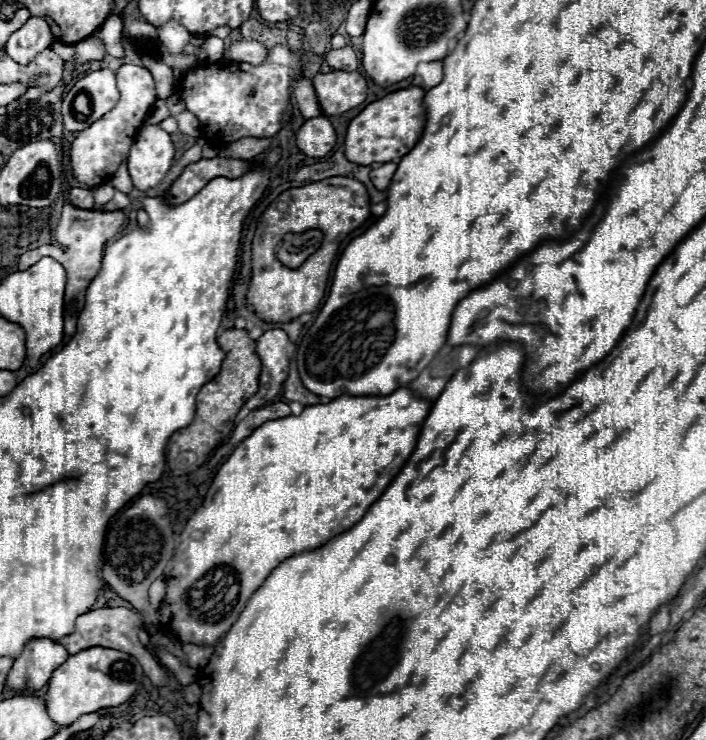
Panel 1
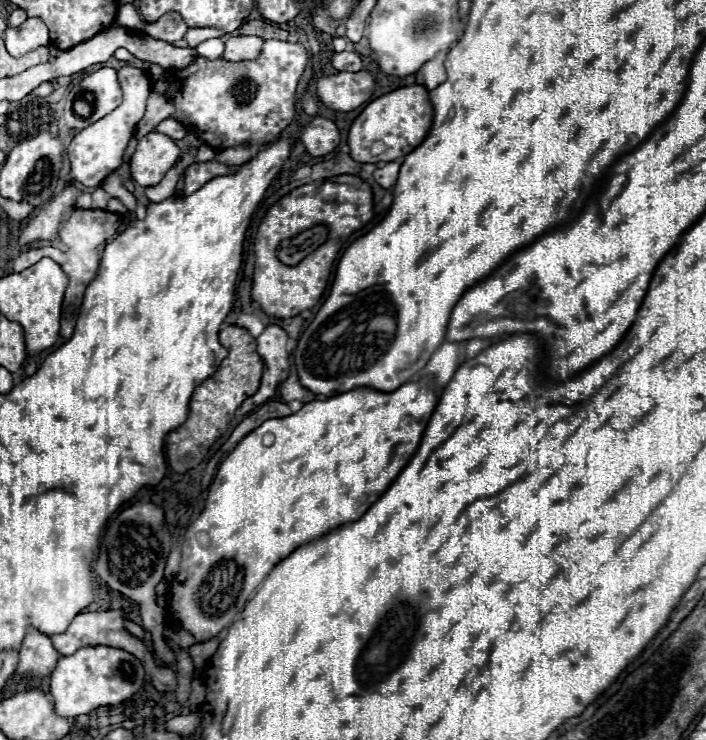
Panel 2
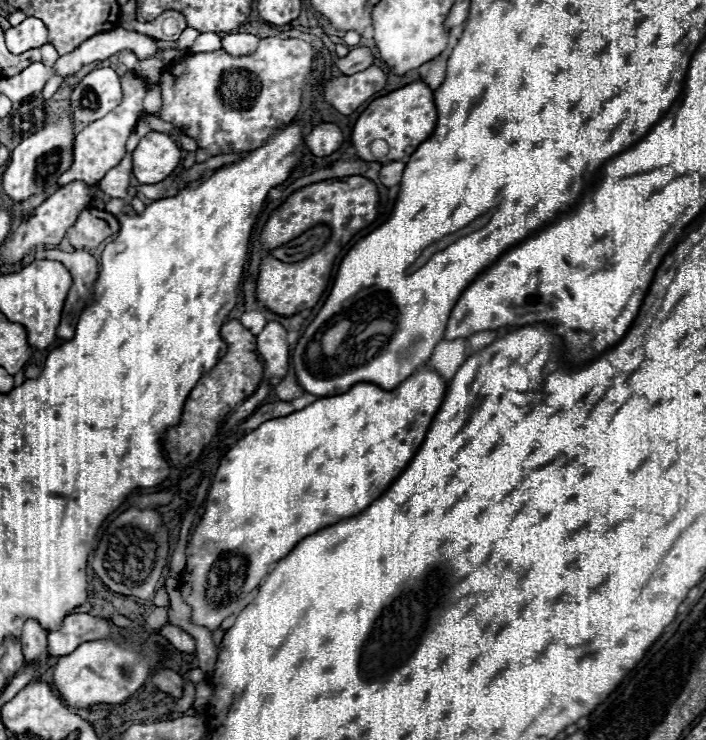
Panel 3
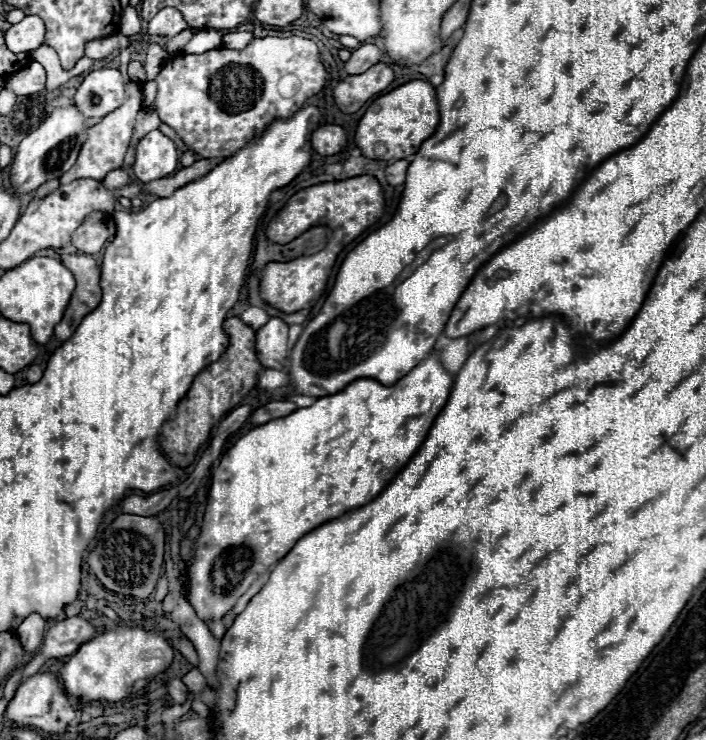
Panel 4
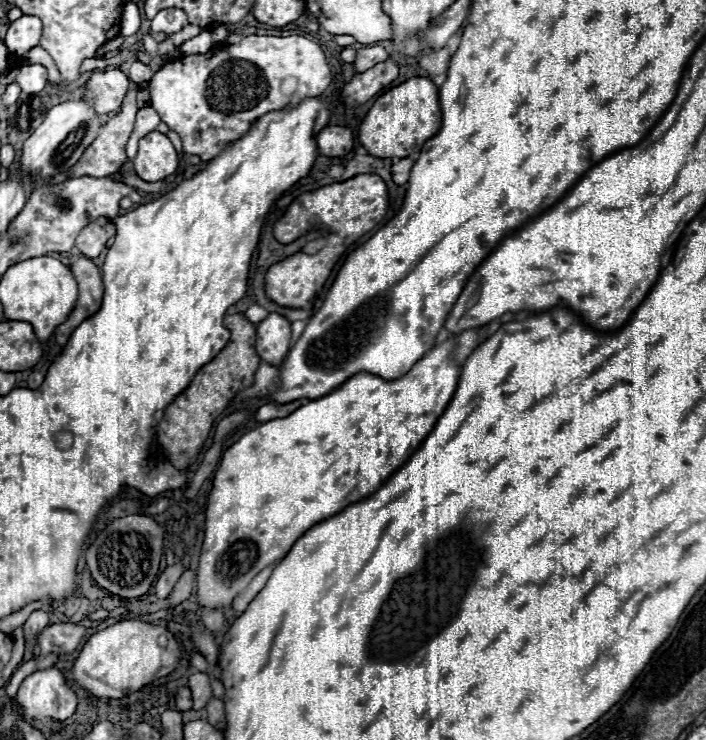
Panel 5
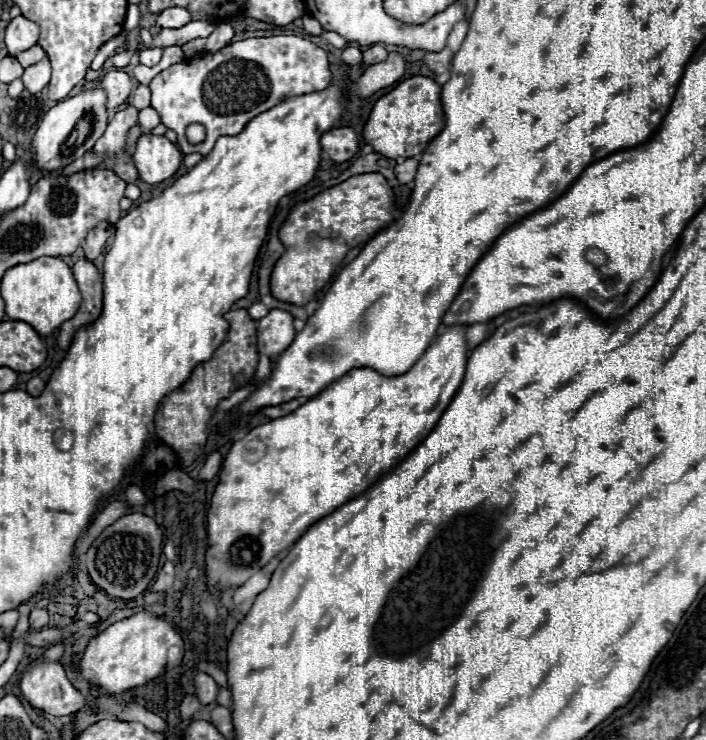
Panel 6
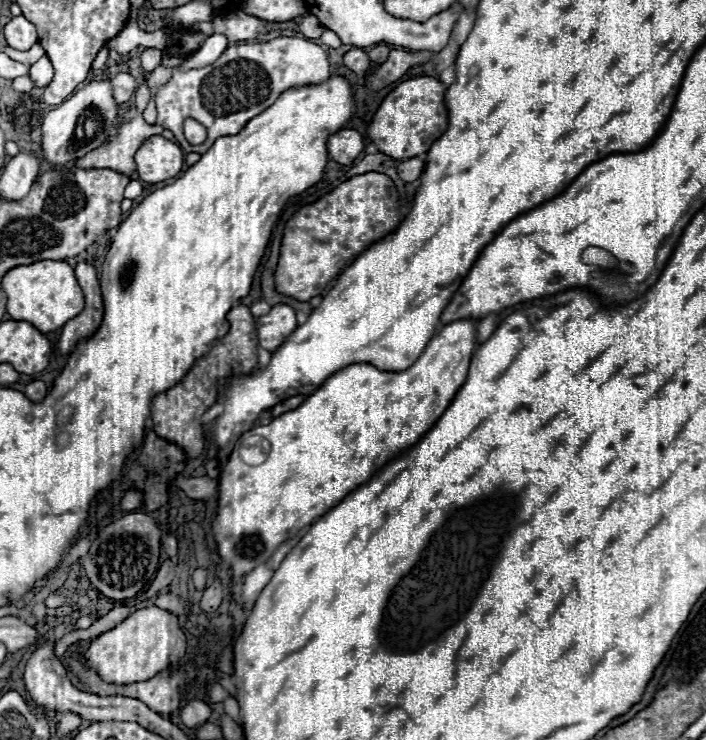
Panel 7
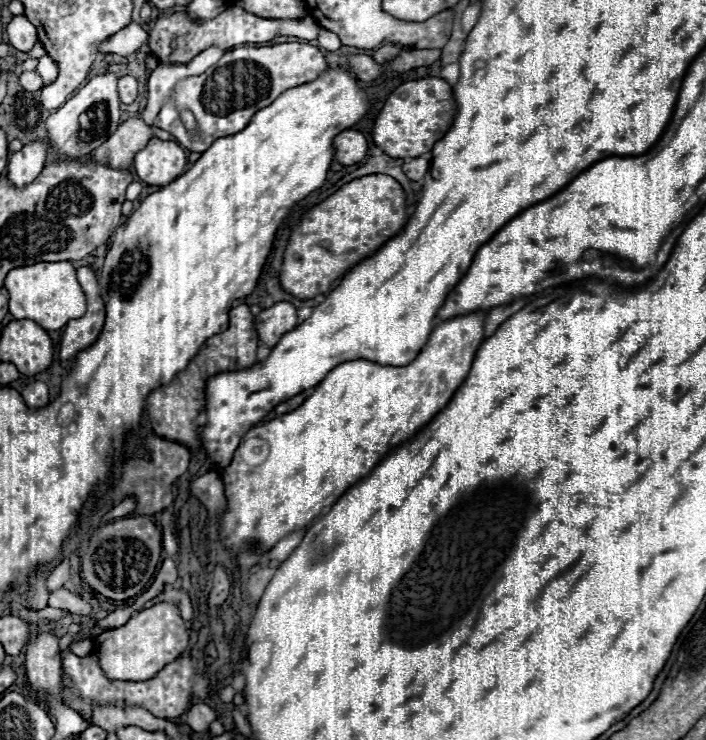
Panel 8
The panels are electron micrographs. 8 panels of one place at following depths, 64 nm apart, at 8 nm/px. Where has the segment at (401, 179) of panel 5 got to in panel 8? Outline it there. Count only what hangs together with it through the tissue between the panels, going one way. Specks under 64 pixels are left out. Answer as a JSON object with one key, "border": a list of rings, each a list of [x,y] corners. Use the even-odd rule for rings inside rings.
{"border":[[[418,156],[418,158],[412,158],[410,162],[406,162],[402,166],[404,174],[410,178],[410,180],[420,180],[428,174],[430,170],[430,158],[428,156]]]}

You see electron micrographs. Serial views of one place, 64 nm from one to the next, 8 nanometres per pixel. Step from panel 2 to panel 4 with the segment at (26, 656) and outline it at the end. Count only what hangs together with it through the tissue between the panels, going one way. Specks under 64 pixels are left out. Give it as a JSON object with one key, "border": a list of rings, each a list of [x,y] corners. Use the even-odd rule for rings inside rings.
{"border":[[[38,612],[30,614],[18,626],[18,630],[16,630],[16,634],[18,634],[24,650],[28,650],[28,652],[36,652],[40,648],[40,642],[42,642],[44,632],[46,632],[46,620]]]}

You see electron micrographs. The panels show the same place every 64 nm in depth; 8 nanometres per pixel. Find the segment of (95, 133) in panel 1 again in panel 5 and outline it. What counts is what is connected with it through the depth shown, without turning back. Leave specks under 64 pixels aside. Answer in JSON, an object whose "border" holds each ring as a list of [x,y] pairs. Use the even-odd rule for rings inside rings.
{"border":[[[130,90],[120,112],[114,114],[98,132],[96,140],[86,148],[80,162],[74,166],[70,178],[74,176],[110,176],[120,170],[126,162],[126,142],[134,128],[138,106],[136,90]]]}

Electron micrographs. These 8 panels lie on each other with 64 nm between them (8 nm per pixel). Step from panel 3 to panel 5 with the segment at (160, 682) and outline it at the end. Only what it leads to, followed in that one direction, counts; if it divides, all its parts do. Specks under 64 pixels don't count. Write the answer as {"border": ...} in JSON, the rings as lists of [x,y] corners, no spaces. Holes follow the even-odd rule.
{"border":[[[180,688],[180,690],[176,692],[176,706],[178,706],[178,710],[182,710],[182,712],[192,710],[192,694],[190,694],[188,688]]]}

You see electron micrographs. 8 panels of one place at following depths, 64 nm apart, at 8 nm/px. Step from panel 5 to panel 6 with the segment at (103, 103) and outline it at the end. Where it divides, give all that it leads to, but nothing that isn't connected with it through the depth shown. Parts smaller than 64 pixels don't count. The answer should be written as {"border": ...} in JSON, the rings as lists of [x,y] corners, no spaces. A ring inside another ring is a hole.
{"border":[[[114,70],[114,72],[108,72],[106,76],[102,76],[98,80],[98,86],[106,88],[108,108],[116,108],[128,100],[128,96],[132,92],[132,78],[126,72]]]}

